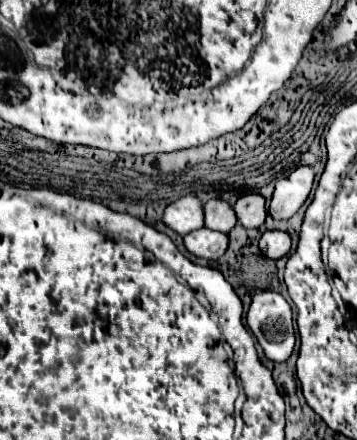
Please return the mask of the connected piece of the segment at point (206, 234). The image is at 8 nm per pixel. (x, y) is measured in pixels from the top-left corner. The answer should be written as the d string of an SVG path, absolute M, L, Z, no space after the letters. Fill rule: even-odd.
M207 228L187 234L183 242L191 254L205 258L205 260L217 260L229 248L227 234L221 234L217 230L207 230Z

